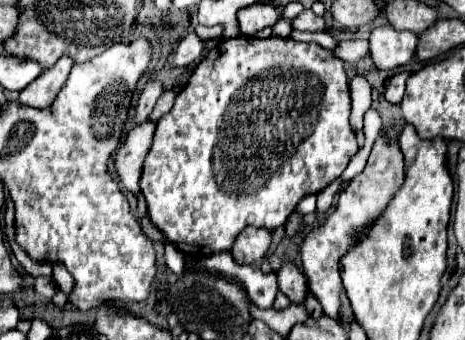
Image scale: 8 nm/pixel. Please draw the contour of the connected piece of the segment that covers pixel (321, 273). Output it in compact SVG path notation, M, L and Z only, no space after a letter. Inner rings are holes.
M380 134L378 140L372 146L370 158L366 168L354 176L348 186L342 190L336 210L320 222L320 226L312 228L308 234L304 234L300 256L304 266L304 276L308 280L308 290L320 300L324 312L330 318L340 320L342 316L342 280L340 280L340 258L358 244L358 238L362 232L368 232L372 224L378 220L378 216L386 210L398 188L404 184L404 154L398 146L398 142L390 140L386 134Z

